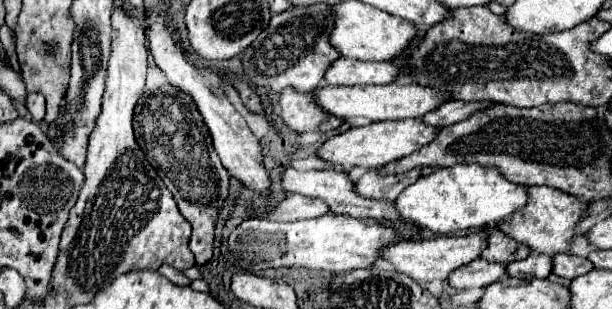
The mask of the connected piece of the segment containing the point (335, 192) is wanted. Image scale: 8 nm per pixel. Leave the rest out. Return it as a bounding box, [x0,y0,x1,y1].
[281,168,399,220]

